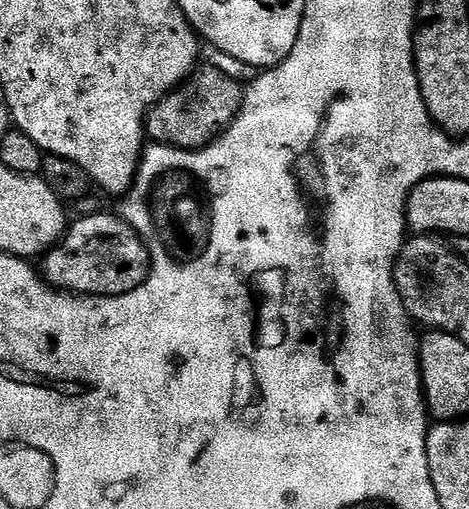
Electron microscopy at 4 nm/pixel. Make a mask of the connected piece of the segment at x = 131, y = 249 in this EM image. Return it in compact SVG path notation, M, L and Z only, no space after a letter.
M116 212L93 213L66 228L65 236L44 254L43 276L54 289L83 297L118 297L135 291L149 278L149 252L143 239Z

